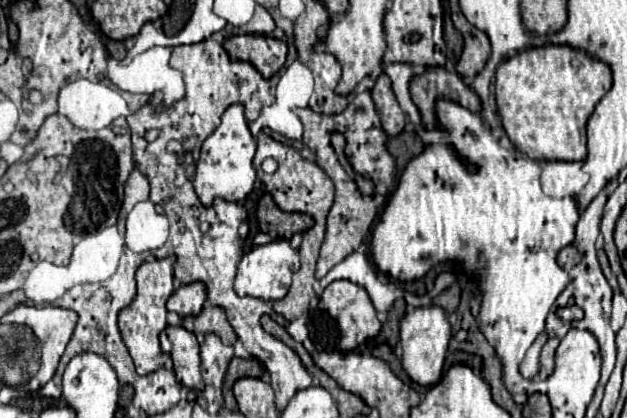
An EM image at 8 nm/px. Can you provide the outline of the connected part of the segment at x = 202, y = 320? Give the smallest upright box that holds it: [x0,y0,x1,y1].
[183,304,237,344]

